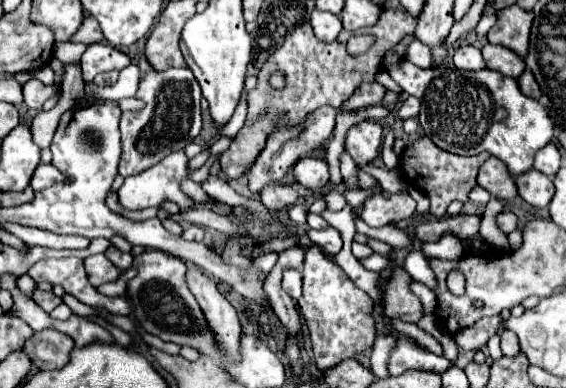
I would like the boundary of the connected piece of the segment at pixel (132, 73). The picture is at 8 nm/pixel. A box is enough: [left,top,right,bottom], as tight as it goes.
[85,65,140,101]

